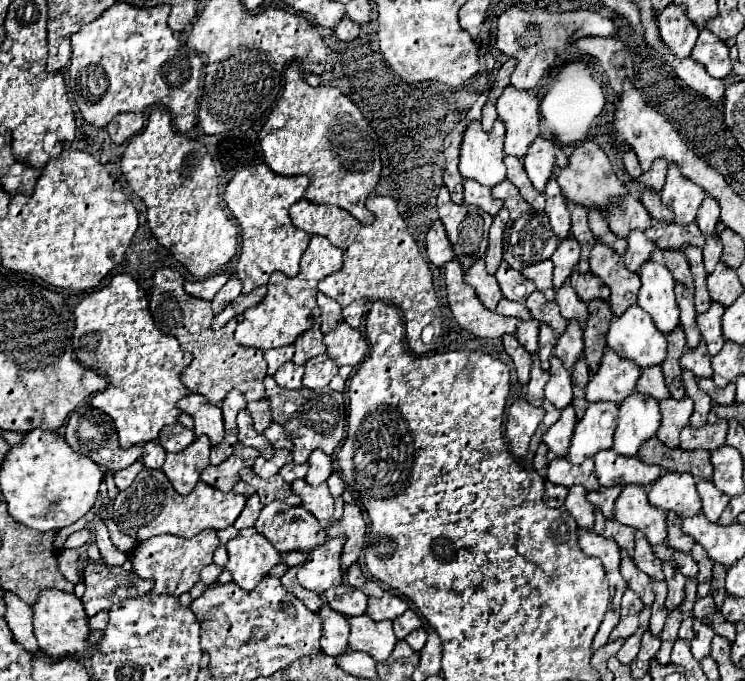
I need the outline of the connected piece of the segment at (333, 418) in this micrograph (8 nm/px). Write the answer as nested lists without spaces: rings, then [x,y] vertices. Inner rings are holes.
[[[271,376],[265,378],[265,386],[269,394],[267,398],[271,402],[273,422],[281,424],[293,440],[293,462],[305,464],[309,460],[309,454],[317,448],[321,448],[325,454],[331,456],[343,444],[347,422],[345,422],[345,402],[341,392],[335,392],[329,386],[325,386],[323,390],[309,390],[309,388],[285,390],[277,386]]]

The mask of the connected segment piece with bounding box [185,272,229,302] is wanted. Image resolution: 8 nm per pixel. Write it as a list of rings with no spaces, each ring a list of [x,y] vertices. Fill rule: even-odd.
[[[215,274],[215,276],[209,276],[209,278],[203,278],[203,280],[187,280],[185,282],[185,292],[189,296],[195,296],[195,298],[201,298],[201,300],[213,300],[213,296],[227,284],[229,280],[229,274]]]

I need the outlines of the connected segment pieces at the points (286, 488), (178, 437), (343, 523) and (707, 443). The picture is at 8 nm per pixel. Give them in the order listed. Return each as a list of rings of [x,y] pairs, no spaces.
[[[243,468],[241,470],[241,480],[251,484],[257,490],[257,496],[261,498],[261,504],[269,504],[273,500],[287,502],[289,506],[299,506],[301,504],[301,498],[291,492],[291,486],[279,474],[269,478],[269,480],[263,480],[251,468]]]
[[[173,424],[173,426],[165,426],[159,434],[159,444],[167,450],[167,452],[181,452],[183,448],[187,448],[191,442],[195,440],[193,430],[185,428],[183,424]]]
[[[355,502],[345,504],[343,516],[341,516],[339,520],[333,520],[331,524],[327,524],[325,532],[327,532],[329,536],[345,536],[345,538],[347,538],[345,548],[343,548],[343,556],[341,556],[343,570],[349,568],[349,564],[357,562],[361,550],[365,548],[367,524],[365,524],[365,520],[363,520],[361,508],[359,508]]]
[[[721,420],[719,424],[705,424],[703,428],[683,428],[681,432],[681,448],[683,450],[707,450],[713,452],[721,446],[725,446],[725,438],[727,438],[727,424],[725,420]]]

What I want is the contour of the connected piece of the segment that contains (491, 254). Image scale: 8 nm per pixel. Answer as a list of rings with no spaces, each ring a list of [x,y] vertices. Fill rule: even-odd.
[[[503,208],[499,212],[499,216],[493,220],[493,226],[489,230],[489,248],[487,248],[487,256],[485,256],[489,274],[495,274],[503,260],[503,230],[505,230],[507,220],[509,220],[509,212],[507,212],[507,208]]]

